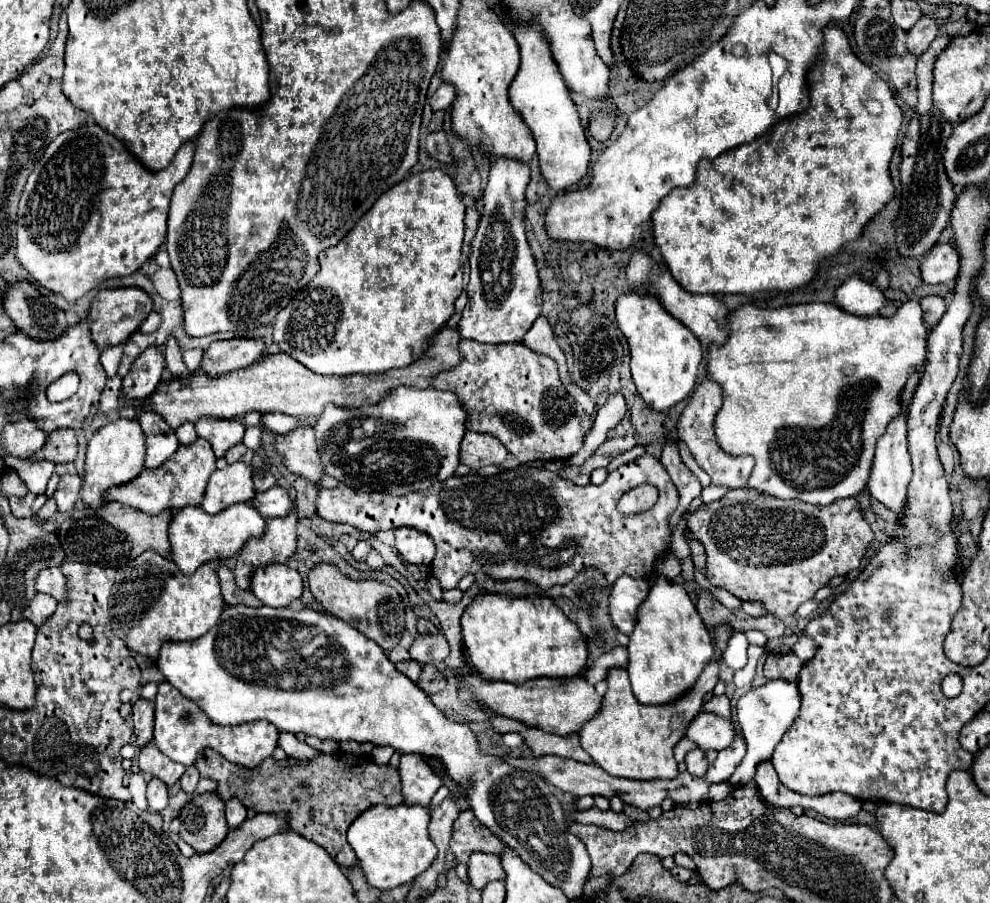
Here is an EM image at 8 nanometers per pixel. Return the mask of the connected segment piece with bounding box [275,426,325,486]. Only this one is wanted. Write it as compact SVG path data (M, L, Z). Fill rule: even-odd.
M303 426L289 434L277 436L275 450L281 454L283 464L289 472L305 476L315 486L319 486L325 470L321 470L321 460L317 456L317 440L315 440L313 428Z

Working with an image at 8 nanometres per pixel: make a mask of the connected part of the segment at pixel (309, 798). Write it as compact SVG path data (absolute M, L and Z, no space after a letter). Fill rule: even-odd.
M205 748L195 762L201 778L217 782L217 796L227 802L229 798L239 798L245 808L257 814L289 814L289 828L303 838L325 848L335 862L349 868L357 862L349 842L347 828L351 822L375 804L403 804L401 780L397 768L379 766L371 756L353 756L347 752L321 754L311 760L273 760L267 758L261 766L247 770L227 762L217 750Z

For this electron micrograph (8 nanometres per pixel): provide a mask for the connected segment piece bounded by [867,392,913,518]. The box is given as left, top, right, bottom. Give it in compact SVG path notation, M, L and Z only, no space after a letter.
M901 392L901 414L889 422L885 434L877 442L877 452L871 468L871 480L869 480L869 494L879 500L885 508L889 508L897 518L903 518L905 502L907 502L907 486L909 478L913 474L911 470L911 458L909 458L909 446L907 446L907 410L903 408L903 392Z

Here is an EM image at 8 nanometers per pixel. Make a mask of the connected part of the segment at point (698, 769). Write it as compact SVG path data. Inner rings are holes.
M691 750L687 756L685 756L685 766L687 766L687 770L691 772L691 774L695 774L695 776L703 776L705 774L705 770L707 770L707 766L709 766L709 762L707 762L707 758L705 758L705 752L703 750Z

